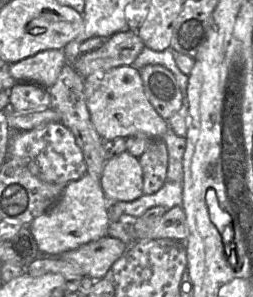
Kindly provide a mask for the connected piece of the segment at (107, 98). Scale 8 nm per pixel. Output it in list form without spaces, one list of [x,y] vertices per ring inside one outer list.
[[[133,65],[119,66],[103,74],[93,74],[83,80],[91,121],[104,140],[135,135],[147,136],[151,140],[163,139],[170,126],[149,101],[139,69]]]

